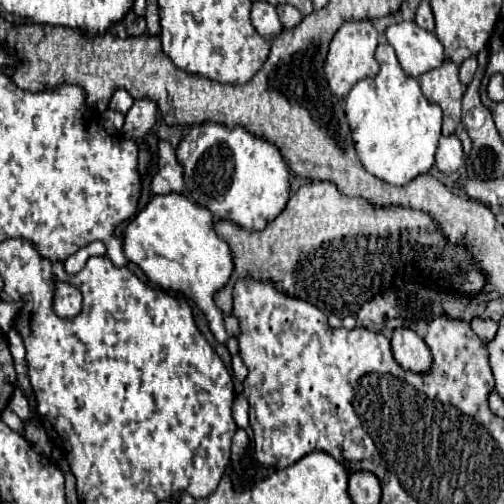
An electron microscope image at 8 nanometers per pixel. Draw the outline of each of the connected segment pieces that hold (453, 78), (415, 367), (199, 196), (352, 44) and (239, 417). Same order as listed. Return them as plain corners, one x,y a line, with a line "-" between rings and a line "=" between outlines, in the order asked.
446,59
442,67
424,73
418,83
422,87
424,97
430,103
436,103
444,113
442,135
452,135
454,129
460,125
462,95
466,89
458,79
458,65
=
394,329
392,333
392,353
404,371
426,373
432,367
432,353
424,339
420,339
412,329
=
202,123
194,125
178,143
176,157
184,167
184,185
186,193
192,201
206,207
214,217
232,221
234,225
246,231
260,231
270,221
274,221
290,197
290,171
286,167
284,157
276,149
276,145
250,135
246,129
226,129
224,125
216,123
=
348,21
334,33
334,37
328,43
328,55
324,63
324,75
332,95
344,99
358,81
374,77
378,73
380,67
374,57
376,45
378,45
378,31
370,21
=
238,395
234,401
234,421
238,427
246,429
248,427
248,401
244,395

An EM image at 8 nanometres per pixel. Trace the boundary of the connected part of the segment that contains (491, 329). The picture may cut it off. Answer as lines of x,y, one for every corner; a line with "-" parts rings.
476,319
472,321
472,331
482,339
482,341
490,341
496,335
498,323
492,319

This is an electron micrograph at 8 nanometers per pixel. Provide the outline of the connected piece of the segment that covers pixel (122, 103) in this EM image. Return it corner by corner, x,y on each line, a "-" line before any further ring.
118,89
118,91
114,91
108,107
114,111
120,111
120,113
128,113
132,103
134,103
134,99
130,97
130,93
126,89

